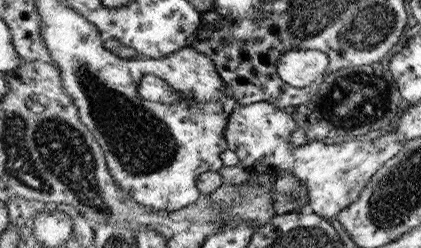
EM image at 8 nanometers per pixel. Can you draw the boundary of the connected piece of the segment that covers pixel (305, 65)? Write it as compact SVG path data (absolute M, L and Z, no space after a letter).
M317 50L286 51L278 60L278 76L289 86L303 88L319 83L327 76L330 58Z

